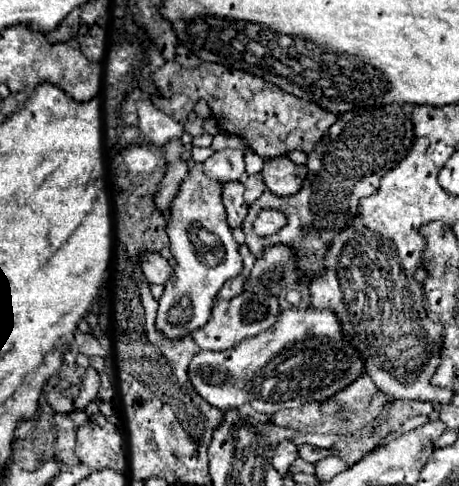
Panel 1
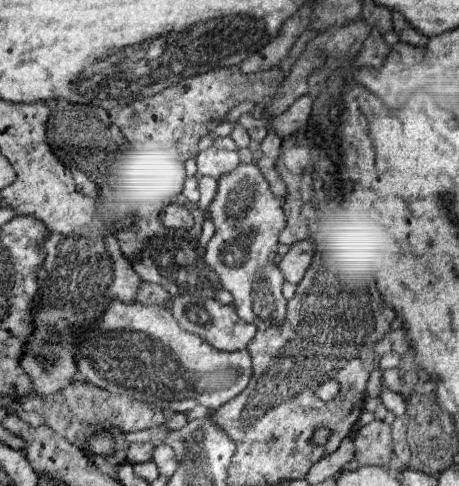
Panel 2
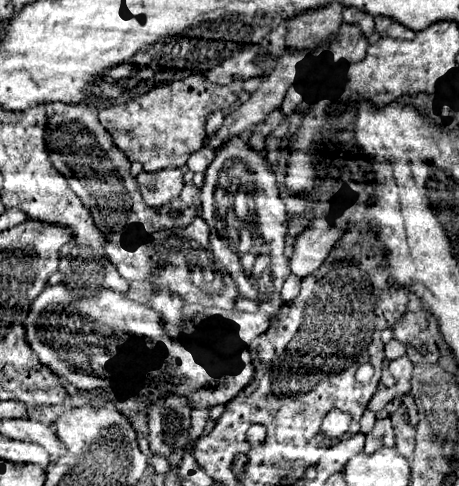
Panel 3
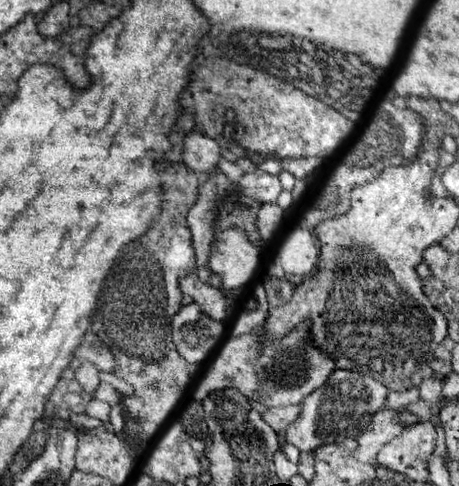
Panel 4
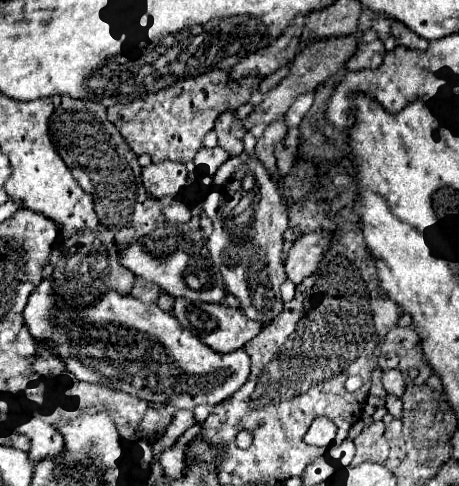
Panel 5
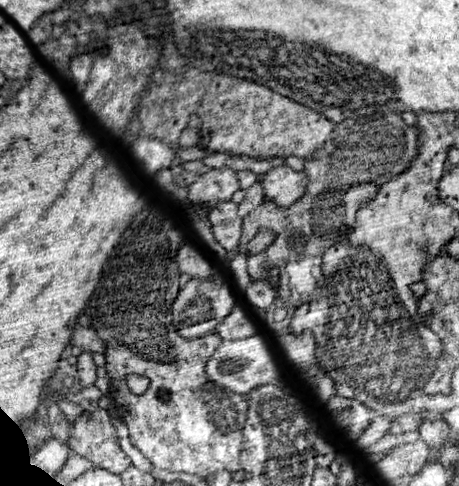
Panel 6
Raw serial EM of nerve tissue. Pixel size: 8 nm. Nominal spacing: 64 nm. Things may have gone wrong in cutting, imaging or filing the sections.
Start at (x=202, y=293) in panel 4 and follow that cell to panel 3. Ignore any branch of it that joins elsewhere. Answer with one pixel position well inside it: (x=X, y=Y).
(x=311, y=248)

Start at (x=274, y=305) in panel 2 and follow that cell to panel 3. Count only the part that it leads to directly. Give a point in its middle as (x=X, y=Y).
(x=239, y=201)

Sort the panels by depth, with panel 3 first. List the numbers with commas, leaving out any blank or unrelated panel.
3, 5, 2, 1, 6, 4

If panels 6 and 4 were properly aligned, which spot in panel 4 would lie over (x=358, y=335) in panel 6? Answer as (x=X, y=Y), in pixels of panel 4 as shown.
(x=359, y=309)

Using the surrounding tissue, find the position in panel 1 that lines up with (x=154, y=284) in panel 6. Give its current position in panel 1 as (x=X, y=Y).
(x=127, y=294)

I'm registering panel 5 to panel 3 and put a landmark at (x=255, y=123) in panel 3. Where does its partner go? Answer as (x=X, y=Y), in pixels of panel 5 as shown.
(x=263, y=125)

